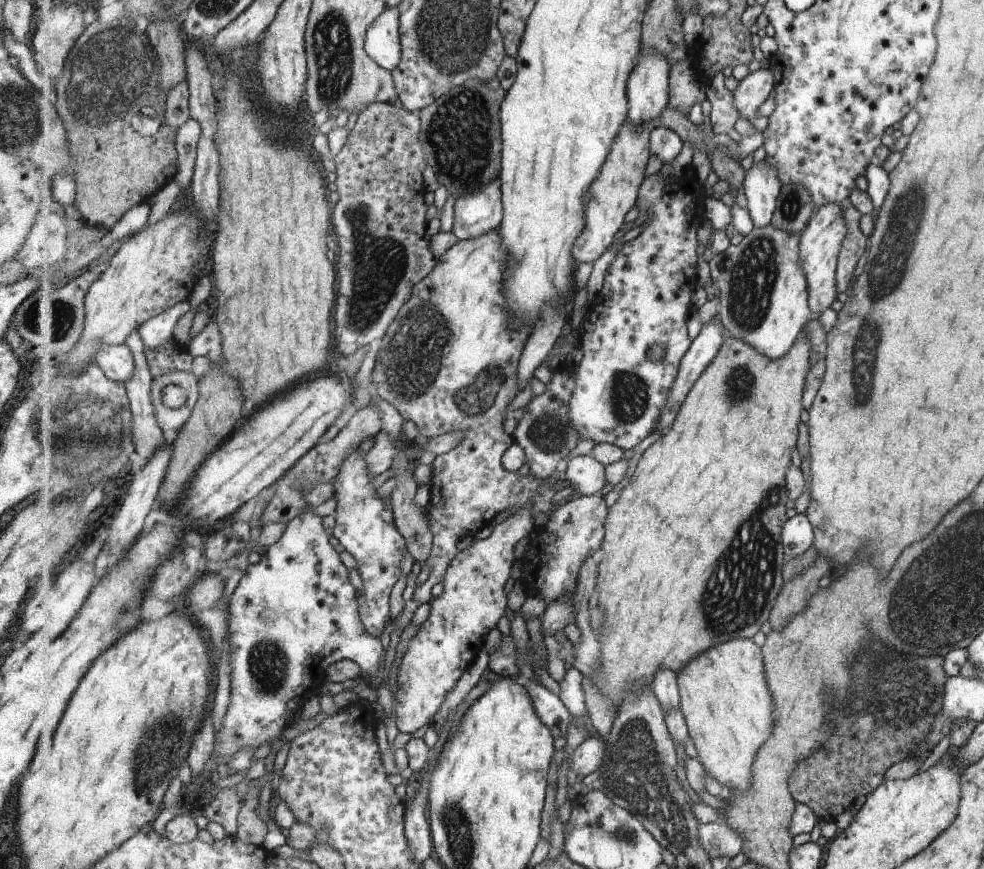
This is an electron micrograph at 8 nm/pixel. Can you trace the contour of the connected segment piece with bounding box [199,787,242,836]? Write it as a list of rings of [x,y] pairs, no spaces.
[[[225,787],[221,792],[214,793],[211,802],[199,812],[209,821],[215,821],[222,824],[229,836],[235,836],[237,826],[239,826],[239,810],[242,802],[237,788]]]

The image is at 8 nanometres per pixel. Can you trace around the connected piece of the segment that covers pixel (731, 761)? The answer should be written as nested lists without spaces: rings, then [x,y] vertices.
[[[731,640],[705,650],[678,673],[681,708],[698,759],[728,791],[751,788],[755,756],[773,733],[775,700],[763,662],[761,647],[753,640]]]

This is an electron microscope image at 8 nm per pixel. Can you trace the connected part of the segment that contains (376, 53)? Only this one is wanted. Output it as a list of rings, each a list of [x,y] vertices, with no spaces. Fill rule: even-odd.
[[[388,6],[385,12],[369,27],[366,50],[383,68],[395,70],[402,61],[400,10]]]

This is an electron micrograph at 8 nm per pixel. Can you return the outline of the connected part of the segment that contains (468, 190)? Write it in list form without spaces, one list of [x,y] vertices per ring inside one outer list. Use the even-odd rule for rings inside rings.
[[[498,77],[483,82],[481,79],[469,79],[465,88],[455,88],[453,92],[444,94],[433,104],[420,110],[418,114],[422,120],[420,138],[424,142],[424,151],[427,154],[428,164],[437,172],[439,183],[455,199],[469,196],[485,188],[489,182],[500,178],[501,154],[503,154],[503,135],[501,109],[506,98],[506,91]]]

